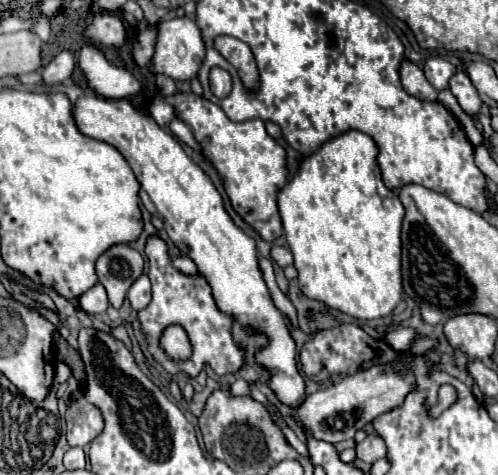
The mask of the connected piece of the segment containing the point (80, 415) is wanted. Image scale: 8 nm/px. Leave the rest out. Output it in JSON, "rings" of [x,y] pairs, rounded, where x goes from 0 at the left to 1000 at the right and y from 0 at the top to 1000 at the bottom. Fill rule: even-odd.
{"rings":[[[153,842],[133,863],[133,901],[137,901],[137,935],[141,939],[173,939],[181,935],[209,901],[209,884],[201,863],[173,842]]]}

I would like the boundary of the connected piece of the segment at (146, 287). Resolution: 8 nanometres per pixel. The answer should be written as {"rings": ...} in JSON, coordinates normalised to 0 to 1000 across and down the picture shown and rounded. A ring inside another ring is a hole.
{"rings":[[[285,577],[257,611],[257,632],[265,640],[269,653],[285,653],[301,640],[305,627],[305,606],[301,606],[301,585],[293,577]]]}

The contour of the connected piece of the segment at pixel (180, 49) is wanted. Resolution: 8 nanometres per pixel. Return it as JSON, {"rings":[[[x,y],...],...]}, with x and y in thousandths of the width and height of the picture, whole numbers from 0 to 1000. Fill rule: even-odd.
{"rings":[[[382,38],[321,46],[309,143],[349,168],[386,168],[398,160],[414,114],[406,67]]]}

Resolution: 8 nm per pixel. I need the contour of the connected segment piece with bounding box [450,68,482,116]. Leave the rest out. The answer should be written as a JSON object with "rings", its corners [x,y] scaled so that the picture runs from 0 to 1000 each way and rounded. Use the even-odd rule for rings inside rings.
{"rings":[[[920,143],[920,147],[912,152],[912,160],[904,164],[904,194],[920,206],[924,223],[932,227],[932,236],[936,236],[940,244],[952,244],[952,240],[964,232],[968,211],[964,211],[964,202],[960,202],[952,177],[940,168],[940,160],[936,160],[924,143]]]}

